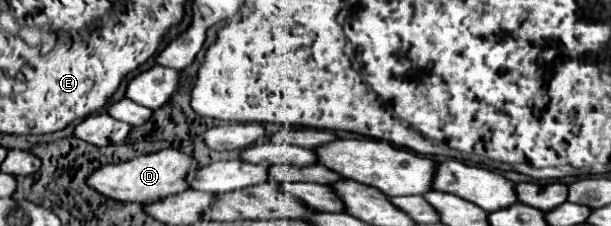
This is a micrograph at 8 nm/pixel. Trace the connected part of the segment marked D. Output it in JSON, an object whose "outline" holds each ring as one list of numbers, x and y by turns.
{"outline":[[161,150,155,154,147,154,147,156,137,156,133,160,127,162,119,162,119,164,105,164,101,168,97,168,89,178,87,178,87,186,95,192,99,192,105,198,111,200,119,200,119,202,139,202,139,204,147,204,153,200,161,200,163,196,169,196,173,192,183,192,189,186,185,184,185,176,187,172,195,168,193,158,185,156,179,150]]}

